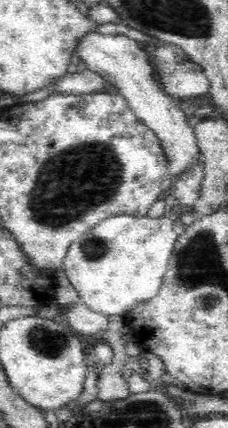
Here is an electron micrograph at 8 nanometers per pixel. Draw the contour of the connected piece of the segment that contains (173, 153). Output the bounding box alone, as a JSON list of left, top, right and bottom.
[75,32,201,186]

